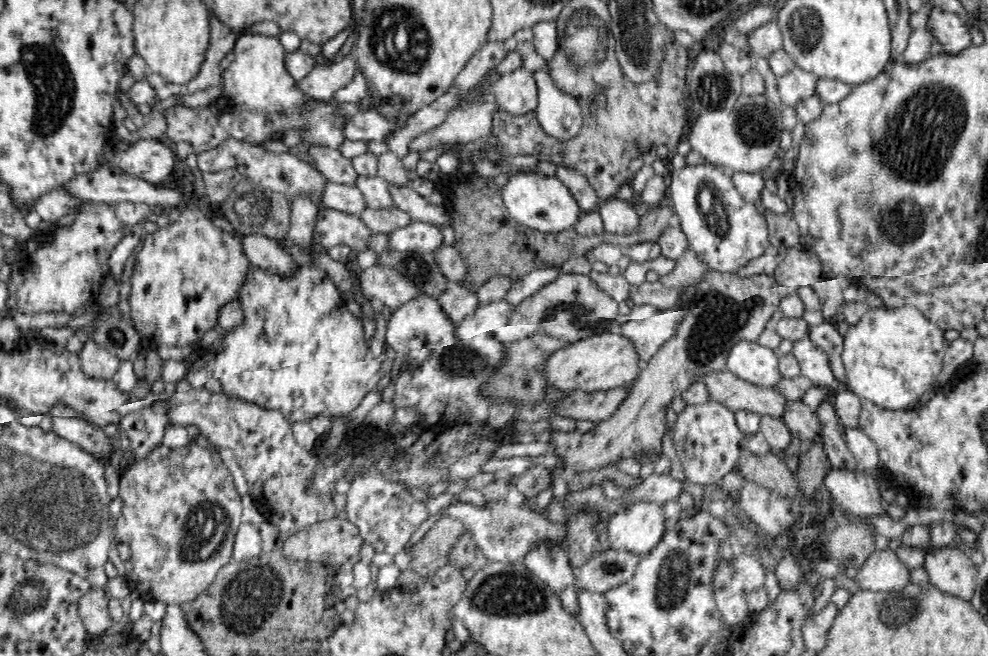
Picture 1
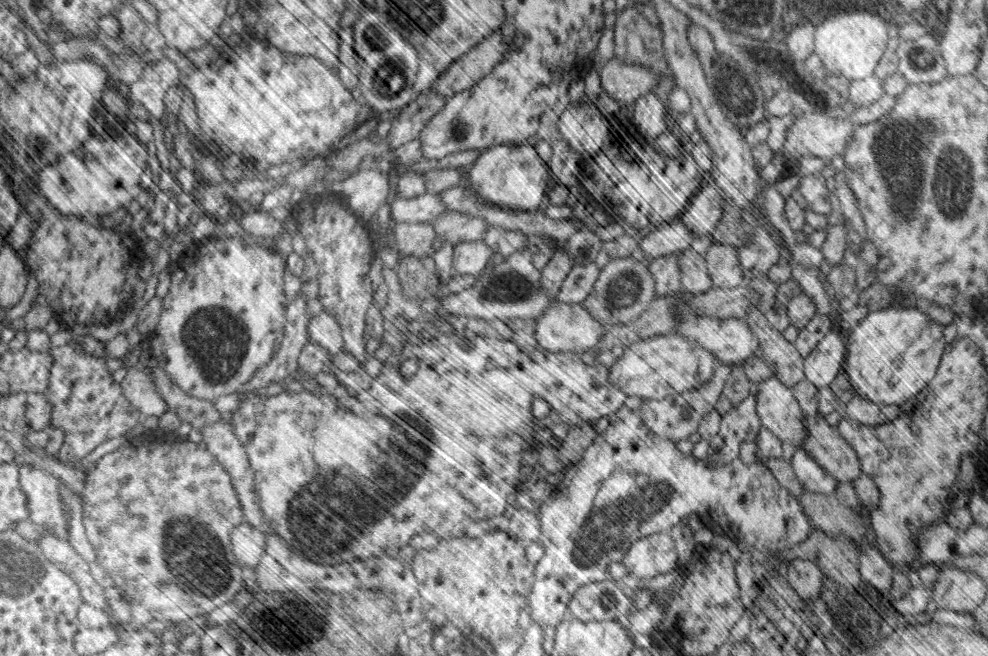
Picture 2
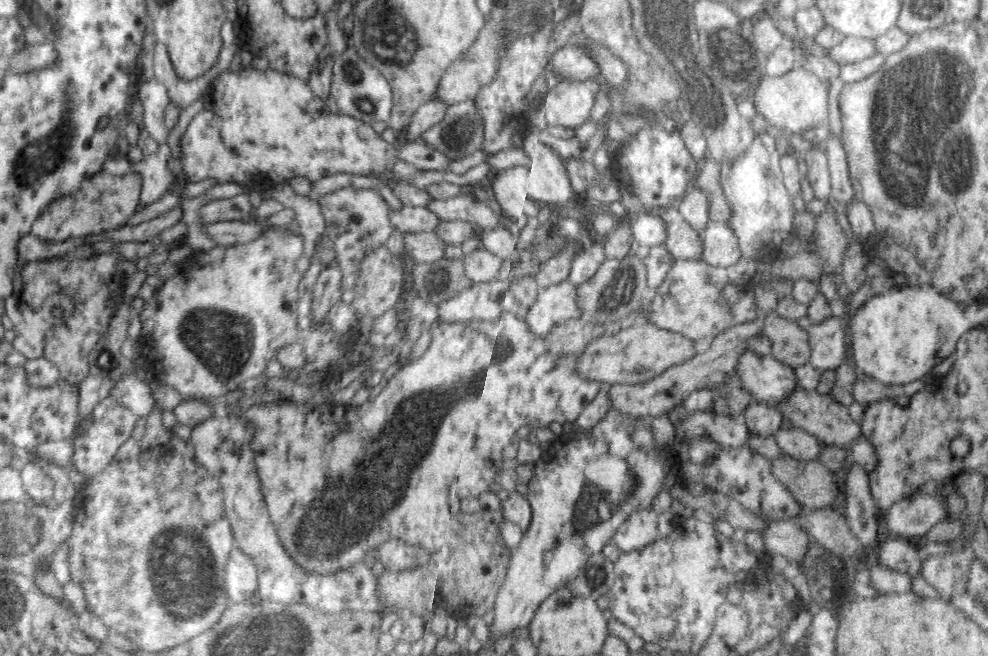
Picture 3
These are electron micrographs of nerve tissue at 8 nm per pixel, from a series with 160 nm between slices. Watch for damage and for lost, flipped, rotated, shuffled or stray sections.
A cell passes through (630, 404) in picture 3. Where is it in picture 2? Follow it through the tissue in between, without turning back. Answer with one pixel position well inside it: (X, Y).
(675, 418)

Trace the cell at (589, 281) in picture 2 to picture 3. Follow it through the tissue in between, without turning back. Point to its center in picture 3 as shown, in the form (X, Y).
(582, 268)

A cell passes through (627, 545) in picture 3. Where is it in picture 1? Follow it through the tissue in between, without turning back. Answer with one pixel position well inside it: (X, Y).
(639, 529)

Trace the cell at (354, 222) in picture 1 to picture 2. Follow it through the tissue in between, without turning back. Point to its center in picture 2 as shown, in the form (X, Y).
(412, 239)

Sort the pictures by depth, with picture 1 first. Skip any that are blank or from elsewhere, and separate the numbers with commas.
1, 3, 2

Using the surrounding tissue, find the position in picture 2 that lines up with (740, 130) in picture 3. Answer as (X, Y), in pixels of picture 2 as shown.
(738, 159)

